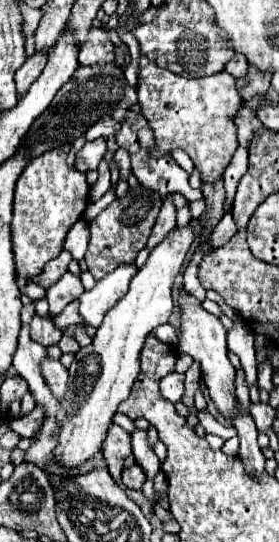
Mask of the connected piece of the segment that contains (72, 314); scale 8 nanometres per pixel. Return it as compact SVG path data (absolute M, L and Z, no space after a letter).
M73 300L61 314L57 314L55 318L53 318L53 322L57 324L57 328L65 328L65 326L71 326L71 324L83 324L85 320L81 318L81 314L79 314L79 300Z

